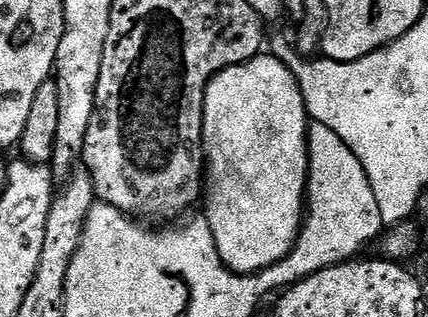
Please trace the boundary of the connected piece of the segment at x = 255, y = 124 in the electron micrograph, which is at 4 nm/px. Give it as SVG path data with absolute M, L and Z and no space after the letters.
M270 53L218 72L206 88L204 101L204 184L202 207L218 244L218 256L233 274L254 274L282 260L296 243L304 222L308 192L310 119L298 80L286 64Z

